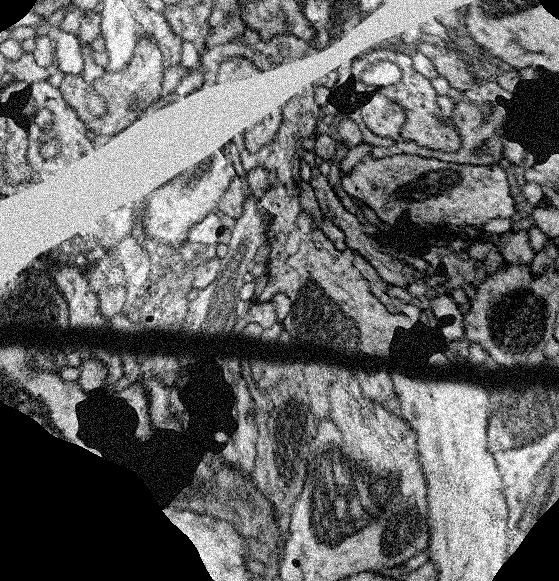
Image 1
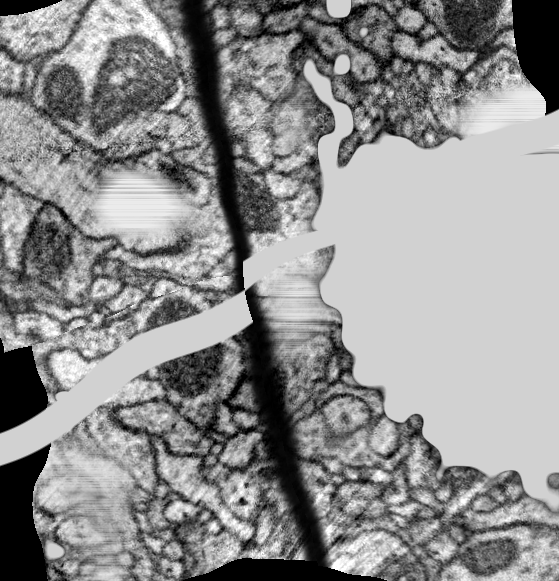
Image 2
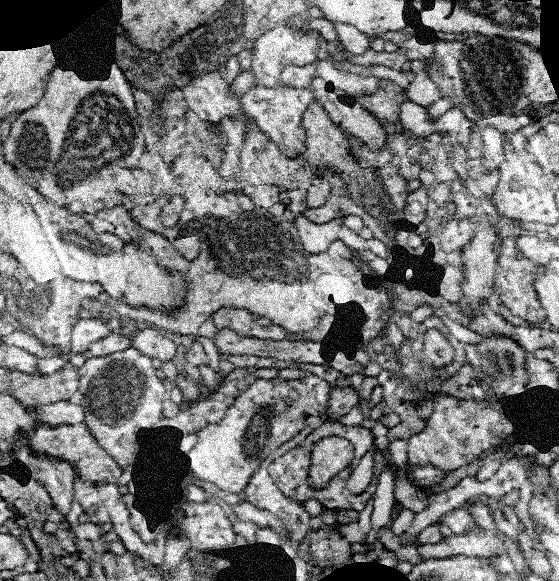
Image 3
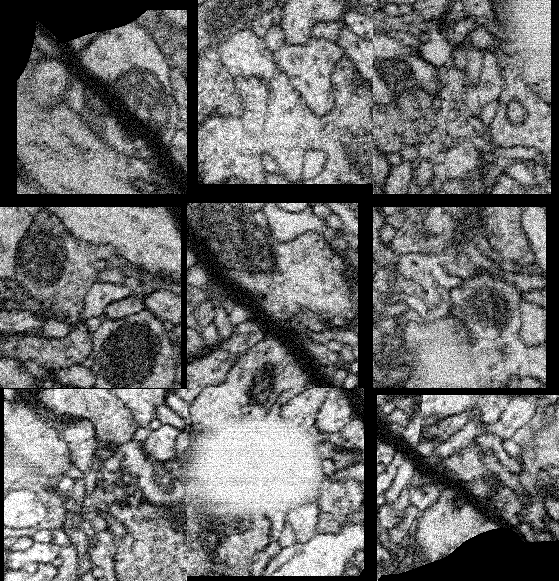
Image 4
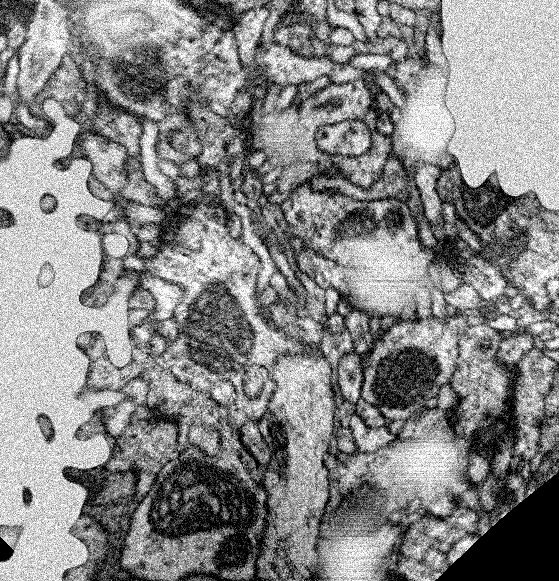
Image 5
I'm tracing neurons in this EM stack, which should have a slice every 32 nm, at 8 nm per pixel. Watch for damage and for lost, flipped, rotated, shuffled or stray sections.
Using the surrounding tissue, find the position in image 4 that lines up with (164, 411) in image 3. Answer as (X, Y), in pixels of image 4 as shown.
(175, 376)

